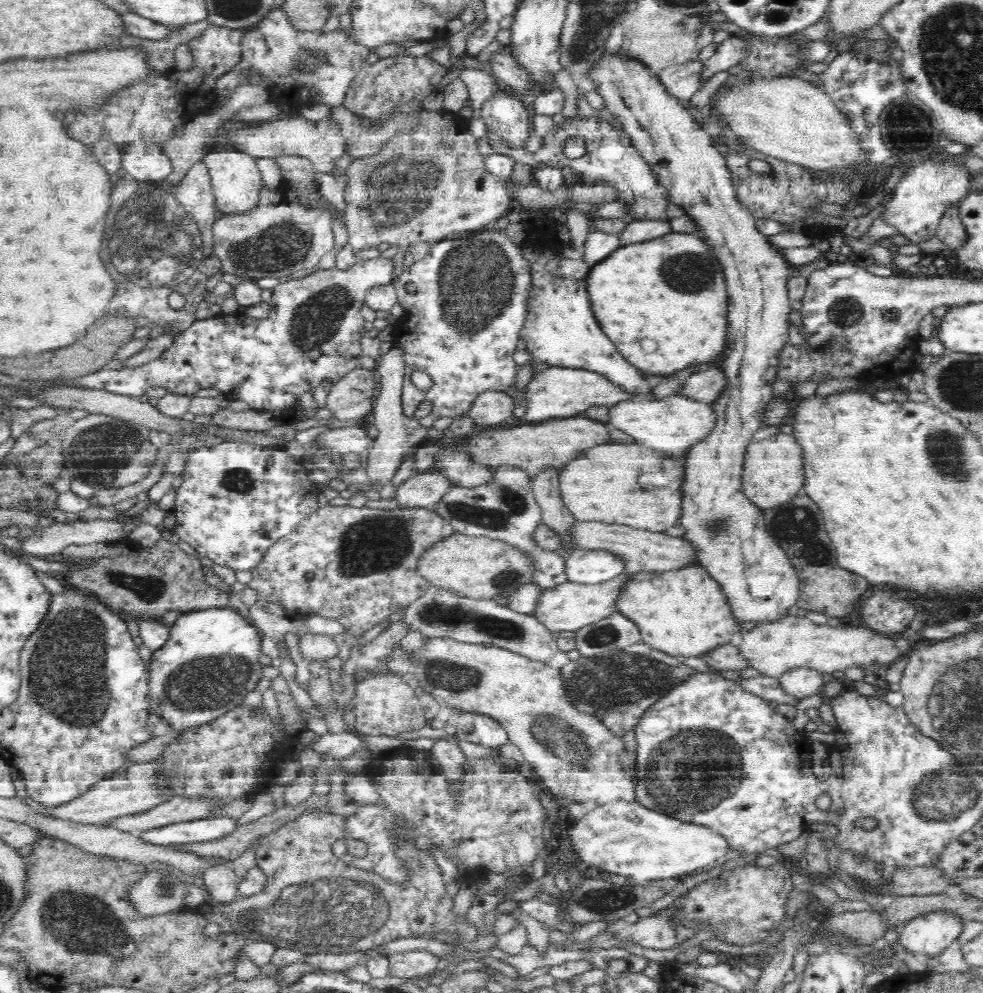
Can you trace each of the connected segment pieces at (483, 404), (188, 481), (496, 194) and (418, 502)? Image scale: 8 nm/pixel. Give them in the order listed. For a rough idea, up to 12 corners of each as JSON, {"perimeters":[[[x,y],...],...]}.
{"perimeters":[[[506,391],[479,394],[468,415],[484,427],[505,424],[514,399]],[[195,448],[172,535],[236,570],[318,508],[285,448]],[[458,113],[349,166],[348,244],[487,230],[514,206]],[[444,469],[397,486],[400,506],[432,507],[456,486]]]}

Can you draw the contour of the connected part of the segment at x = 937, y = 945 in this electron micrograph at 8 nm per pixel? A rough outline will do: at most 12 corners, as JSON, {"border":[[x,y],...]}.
{"border":[[951,910],[918,914],[899,928],[914,954],[936,956],[964,930]]}

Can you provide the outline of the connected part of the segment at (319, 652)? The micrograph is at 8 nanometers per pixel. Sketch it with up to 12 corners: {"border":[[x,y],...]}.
{"border":[[306,630],[296,650],[304,662],[337,656],[331,637]]}

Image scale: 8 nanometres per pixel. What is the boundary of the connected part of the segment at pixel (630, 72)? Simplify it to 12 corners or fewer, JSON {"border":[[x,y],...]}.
{"border":[[643,64],[589,76],[727,276],[715,432],[685,453],[684,537],[737,618],[799,580],[744,493],[793,269],[711,136]]}

